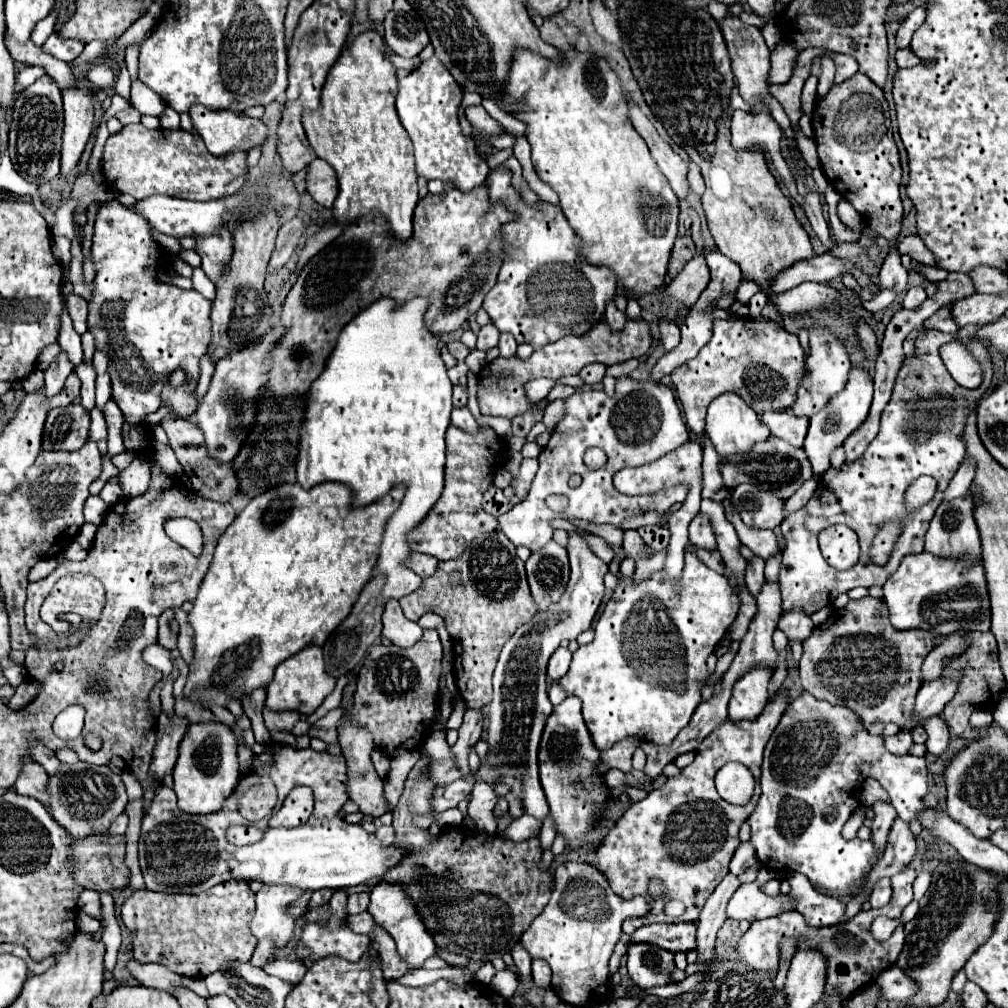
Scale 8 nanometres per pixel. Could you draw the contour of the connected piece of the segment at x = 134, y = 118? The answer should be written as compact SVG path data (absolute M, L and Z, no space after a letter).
M130 107L130 109L126 109L126 111L120 111L120 113L116 113L116 117L120 119L120 123L122 125L128 125L128 123L140 123L140 113L138 113L138 109L134 109L134 107Z

